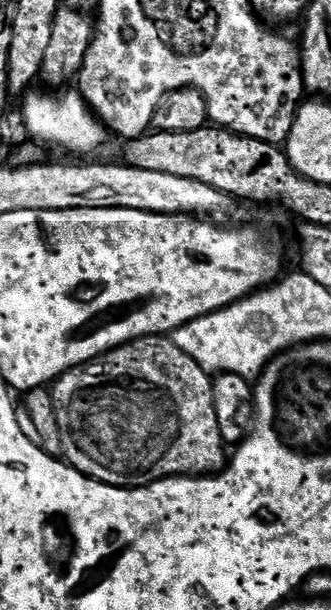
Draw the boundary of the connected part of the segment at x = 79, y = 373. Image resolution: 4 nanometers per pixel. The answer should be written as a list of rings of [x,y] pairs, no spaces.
[[[149,334],[145,338],[136,338],[127,344],[117,346],[105,354],[84,362],[81,366],[68,370],[56,382],[52,383],[53,411],[58,417],[59,432],[62,433],[62,450],[64,461],[74,466],[88,478],[99,480],[108,486],[150,486],[164,478],[184,478],[186,476],[212,476],[225,469],[227,465],[227,443],[222,440],[219,432],[219,420],[215,420],[215,400],[213,399],[213,378],[210,371],[203,369],[183,348],[173,343],[172,337],[160,334]]]

